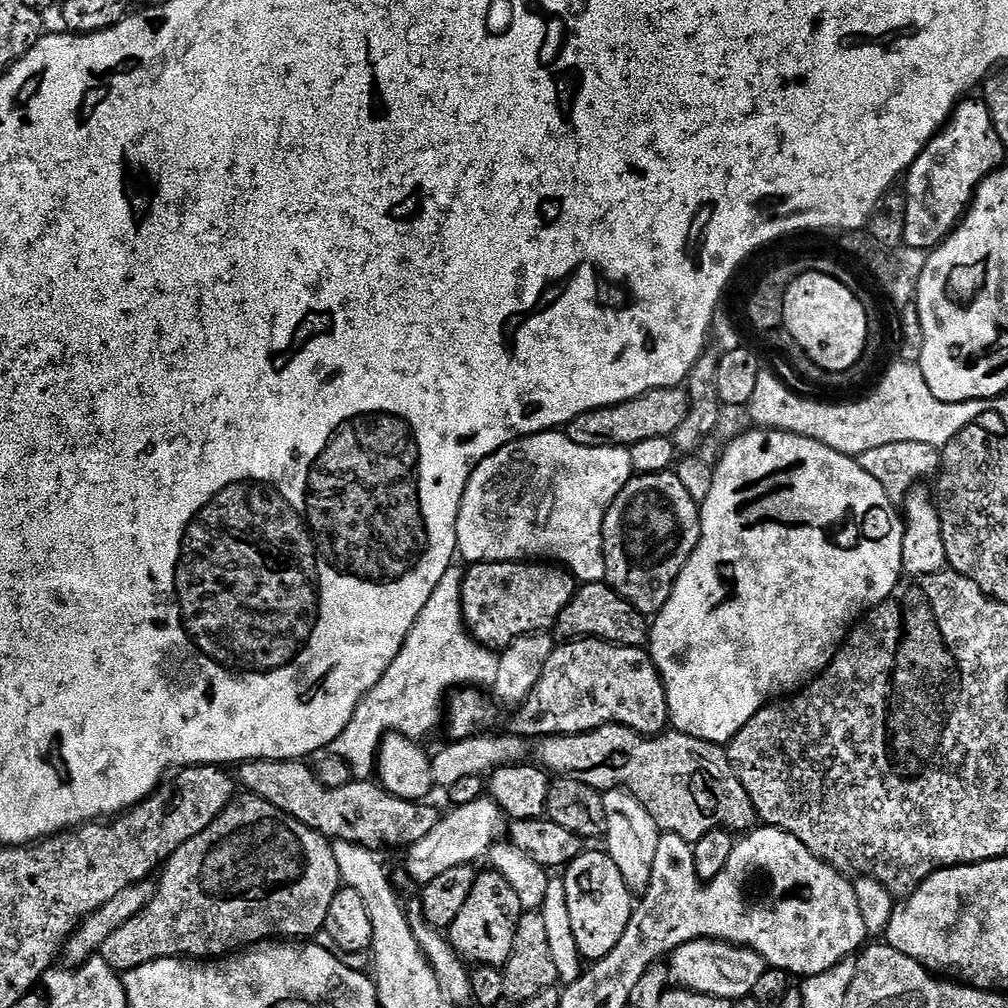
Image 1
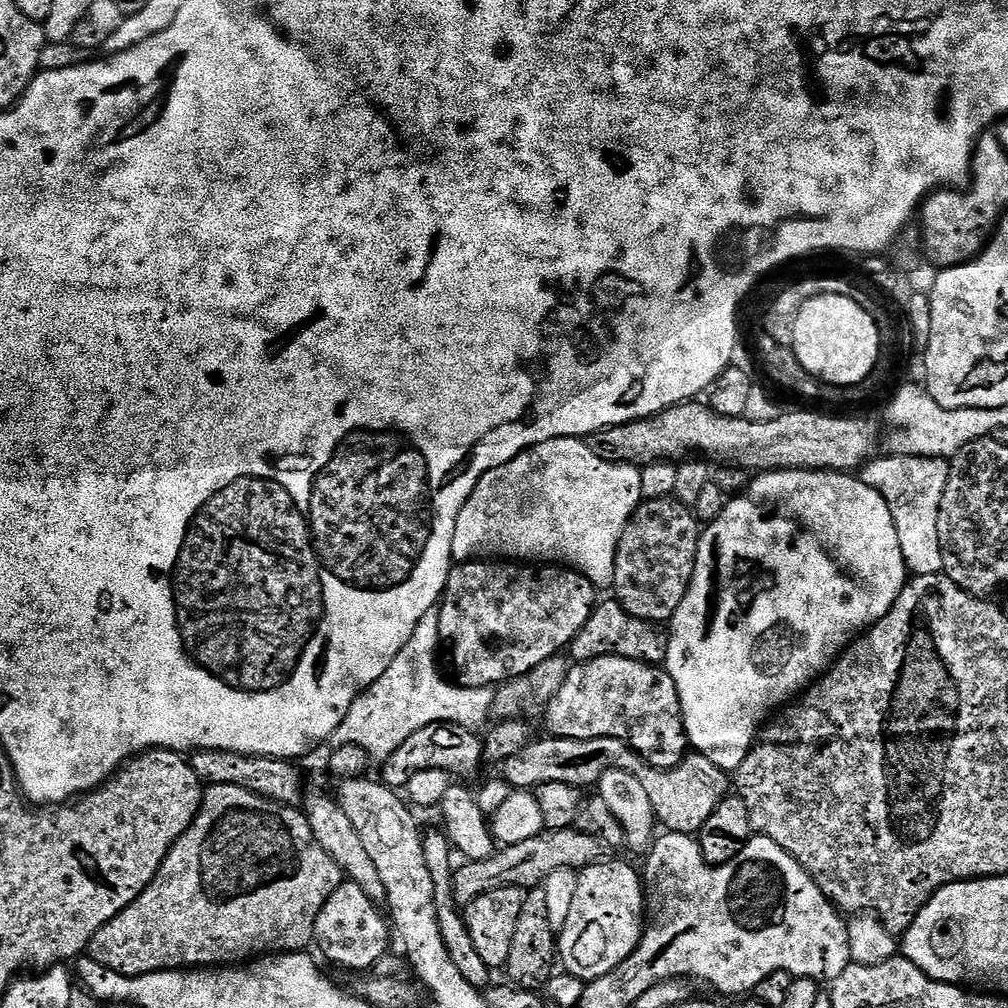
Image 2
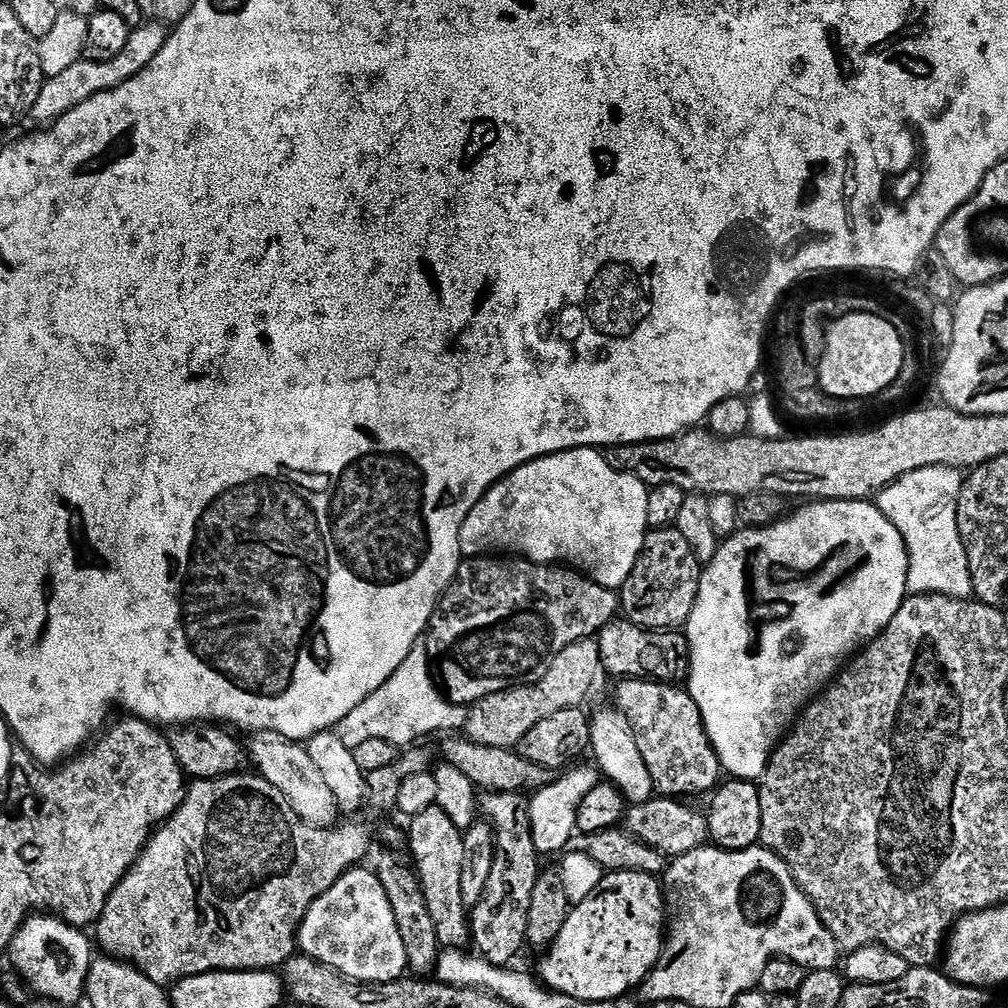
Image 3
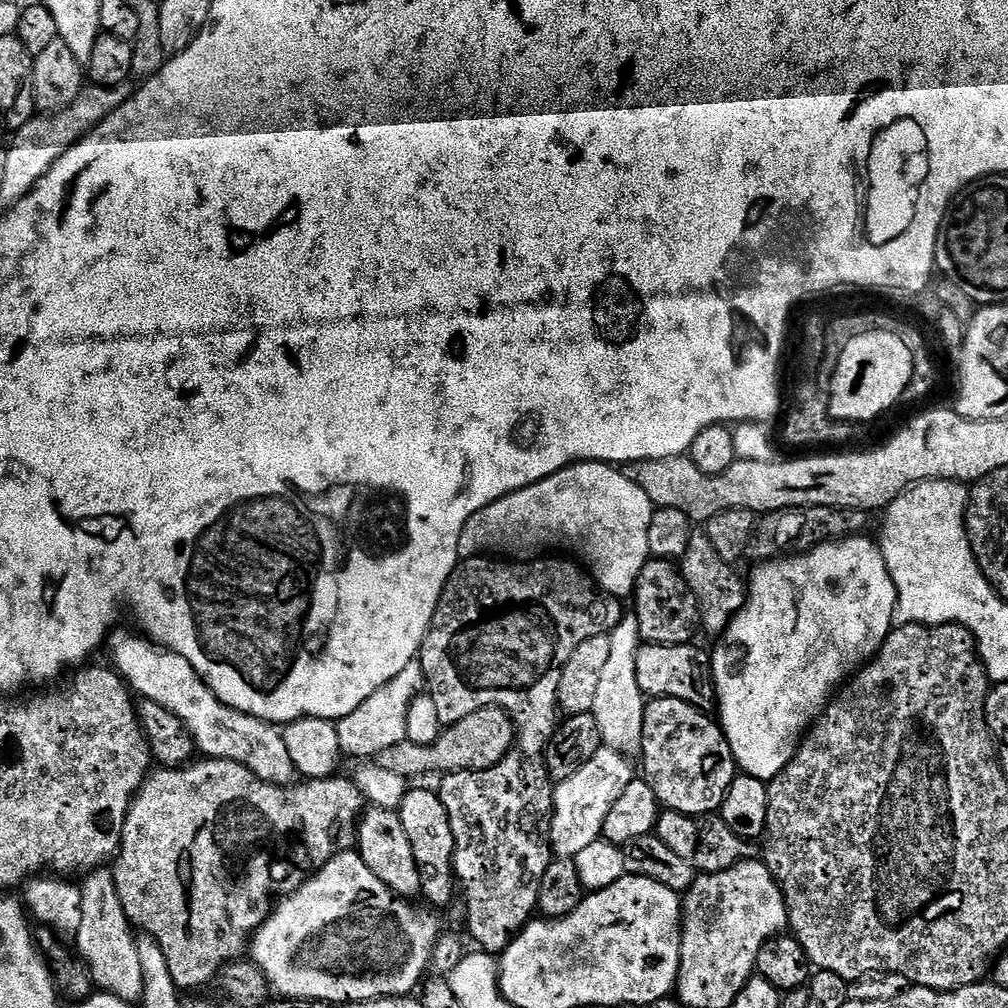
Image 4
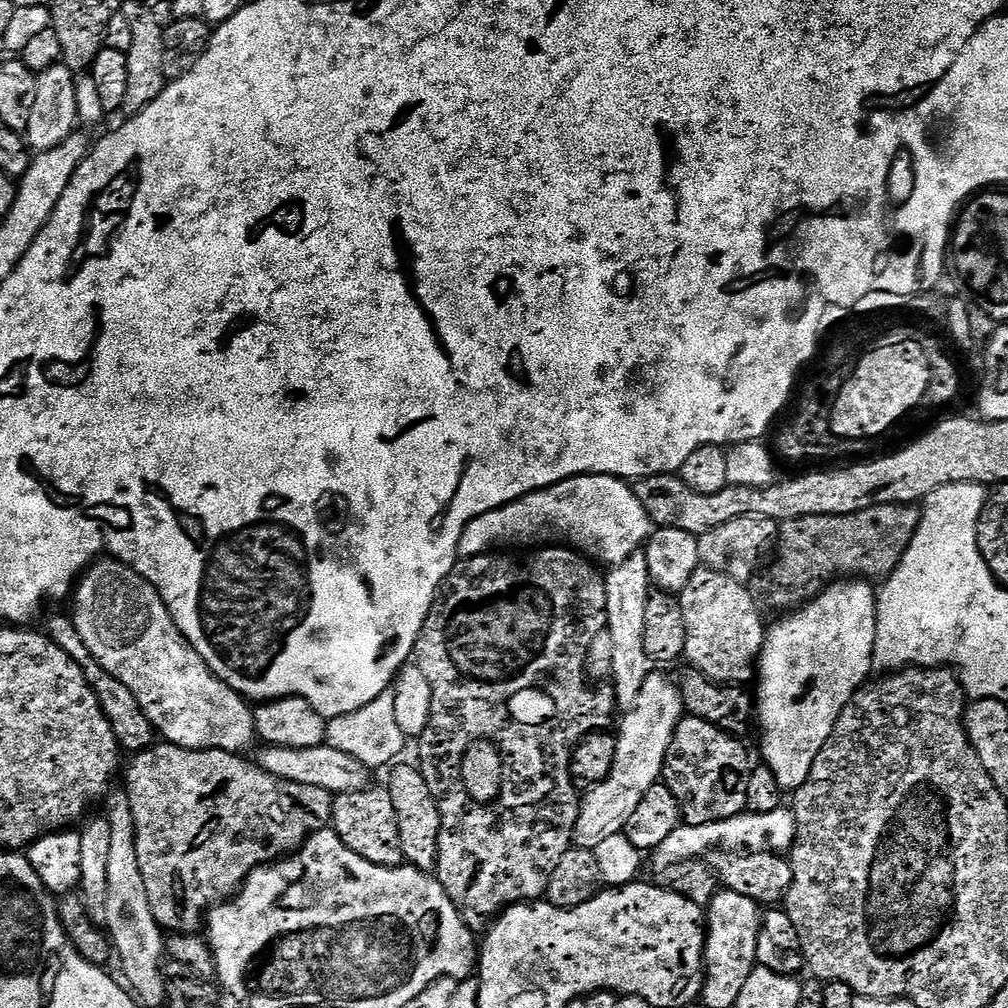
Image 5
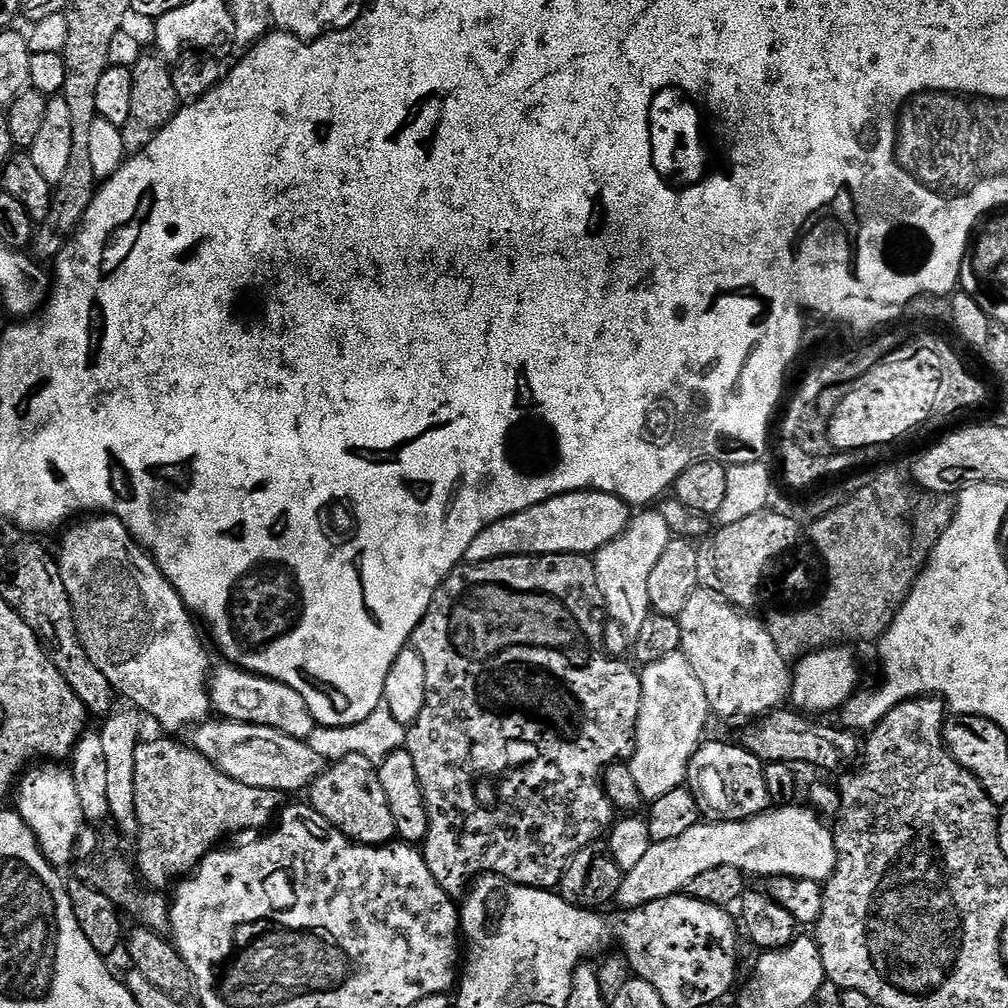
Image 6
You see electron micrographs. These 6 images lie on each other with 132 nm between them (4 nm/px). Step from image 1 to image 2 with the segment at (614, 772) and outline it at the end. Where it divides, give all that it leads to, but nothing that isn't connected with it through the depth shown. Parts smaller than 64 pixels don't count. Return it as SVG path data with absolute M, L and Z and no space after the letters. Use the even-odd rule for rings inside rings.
M607 736L606 738L590 738L589 740L575 740L574 738L547 738L548 740L533 739L532 742L520 750L516 756L504 760L502 764L502 774L505 779L513 785L516 790L535 790L550 782L562 782L563 784L584 784L599 785L601 778L612 768L624 769L632 772L641 780L650 796L650 802L656 811L656 819L667 831L687 832L689 834L699 833L703 825L707 822L716 807L729 795L730 776L717 766L715 759L708 754L689 754L684 757L684 761L673 768L654 768L647 763L639 751L630 747L629 741L619 740L617 736Z

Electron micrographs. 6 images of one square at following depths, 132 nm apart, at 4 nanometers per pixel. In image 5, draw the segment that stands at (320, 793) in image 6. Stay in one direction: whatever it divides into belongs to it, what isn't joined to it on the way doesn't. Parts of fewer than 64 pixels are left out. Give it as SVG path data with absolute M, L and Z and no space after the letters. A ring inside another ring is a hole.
M369 786L357 792L339 793L332 802L331 827L340 835L342 842L346 842L346 846L350 850L354 850L354 854L358 854L378 866L398 868L405 863L404 843L398 830L398 818L394 814L394 802L390 802L387 787Z

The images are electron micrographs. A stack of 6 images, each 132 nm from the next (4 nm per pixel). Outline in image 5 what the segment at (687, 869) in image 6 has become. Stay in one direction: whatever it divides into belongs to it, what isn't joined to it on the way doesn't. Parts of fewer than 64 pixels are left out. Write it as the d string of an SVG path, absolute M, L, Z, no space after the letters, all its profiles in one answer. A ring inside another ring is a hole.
M781 806L769 813L745 811L734 818L726 818L709 824L681 823L679 828L666 838L651 853L652 864L659 870L667 870L676 864L686 864L704 858L713 850L747 850L749 852L787 853L796 842L796 814L791 807Z

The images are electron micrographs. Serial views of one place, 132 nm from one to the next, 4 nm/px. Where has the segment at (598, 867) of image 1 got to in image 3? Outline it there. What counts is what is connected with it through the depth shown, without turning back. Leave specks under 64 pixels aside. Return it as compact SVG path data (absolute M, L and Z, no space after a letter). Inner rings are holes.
M645 872L607 873L596 893L569 912L562 934L543 953L538 980L553 992L588 1003L619 1001L652 973L665 935L661 881Z

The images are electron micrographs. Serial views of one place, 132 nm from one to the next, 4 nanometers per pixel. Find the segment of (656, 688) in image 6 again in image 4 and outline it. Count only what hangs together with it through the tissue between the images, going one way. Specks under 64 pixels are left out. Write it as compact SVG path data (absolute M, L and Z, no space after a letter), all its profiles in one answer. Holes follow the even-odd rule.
M609 750L598 751L589 761L581 764L576 772L555 785L553 798L552 829L548 839L556 856L575 858L590 846L590 842L601 839L604 833L606 814L618 802L622 790L630 786L634 778L632 760Z

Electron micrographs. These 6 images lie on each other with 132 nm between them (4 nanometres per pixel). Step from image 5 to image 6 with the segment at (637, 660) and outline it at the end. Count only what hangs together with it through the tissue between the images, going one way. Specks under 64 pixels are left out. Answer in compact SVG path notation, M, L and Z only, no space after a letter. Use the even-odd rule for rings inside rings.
M659 511L641 512L644 512L641 516L633 515L624 527L624 532L618 534L618 538L614 538L606 546L602 546L594 556L596 581L604 599L607 619L617 623L629 638L635 638L638 630L642 630L642 622L646 622L652 612L648 589L650 570L654 570L655 563L662 556L662 550L666 550L668 541L673 539L673 534Z

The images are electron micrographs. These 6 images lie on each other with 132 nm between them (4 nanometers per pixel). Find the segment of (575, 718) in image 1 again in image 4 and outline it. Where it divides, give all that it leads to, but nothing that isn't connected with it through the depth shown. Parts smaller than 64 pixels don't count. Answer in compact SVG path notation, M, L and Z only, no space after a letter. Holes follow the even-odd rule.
M652 698L645 703L644 706L644 745L642 749L642 757L644 756L644 772L642 779L650 786L650 790L654 790L657 800L669 812L681 812L687 816L710 816L721 811L727 791L730 790L731 784L738 775L738 765L736 758L730 748L730 742L724 736L724 730L719 723L711 715L705 714L700 709L690 706L686 702L682 702L678 698Z

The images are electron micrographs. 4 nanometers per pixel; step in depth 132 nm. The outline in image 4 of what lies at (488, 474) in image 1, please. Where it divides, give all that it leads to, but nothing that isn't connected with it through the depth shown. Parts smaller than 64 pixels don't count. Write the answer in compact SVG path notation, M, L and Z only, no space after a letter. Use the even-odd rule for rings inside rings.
M581 462L558 470L522 490L506 494L490 506L475 512L462 530L458 554L461 558L481 554L499 554L504 558L536 558L541 554L551 553L548 551L553 544L564 551L561 553L575 557L590 573L591 579L608 595L617 598L631 597L635 593L640 572L650 559L648 535L653 511L654 506L650 498L646 498L646 490L630 482L630 478L626 478L619 467Z

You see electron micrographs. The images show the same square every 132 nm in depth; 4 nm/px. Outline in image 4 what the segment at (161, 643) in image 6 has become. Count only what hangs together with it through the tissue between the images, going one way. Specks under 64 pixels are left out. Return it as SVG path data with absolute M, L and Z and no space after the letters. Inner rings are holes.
M124 636L114 641L111 661L115 671L123 676L124 683L137 697L153 700L158 702L158 706L170 710L170 714L174 714L188 727L197 749L204 752L205 757L238 762L271 784L288 786L297 779L298 773L290 758L290 750L286 750L284 733L277 725L222 703L184 656L158 650L151 639L140 636Z

